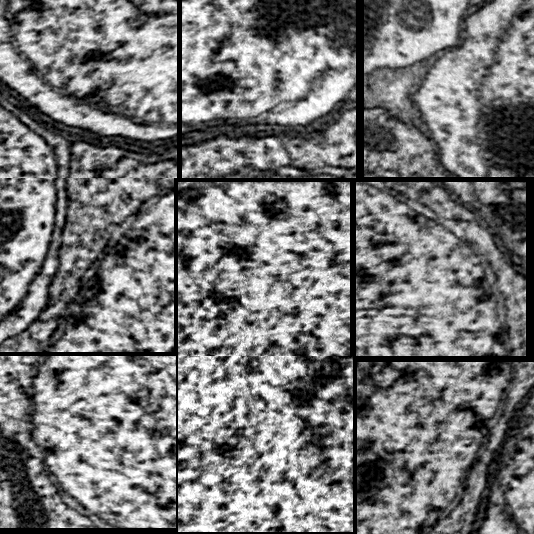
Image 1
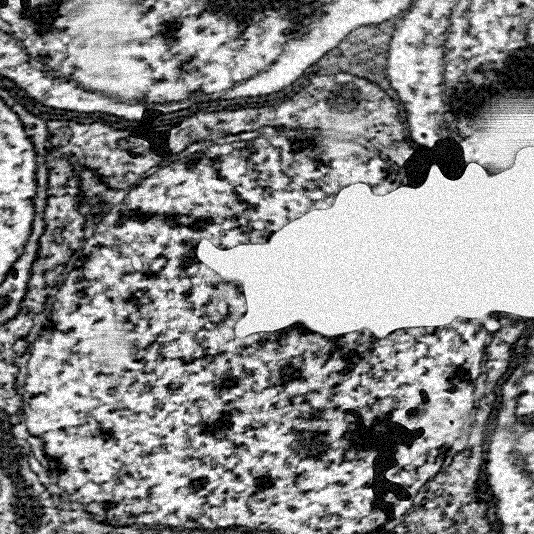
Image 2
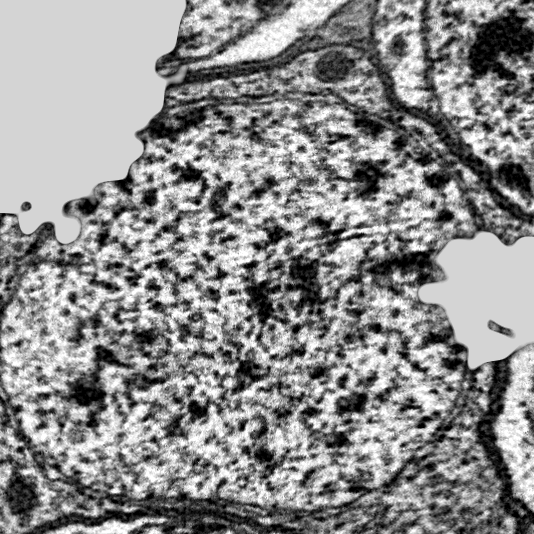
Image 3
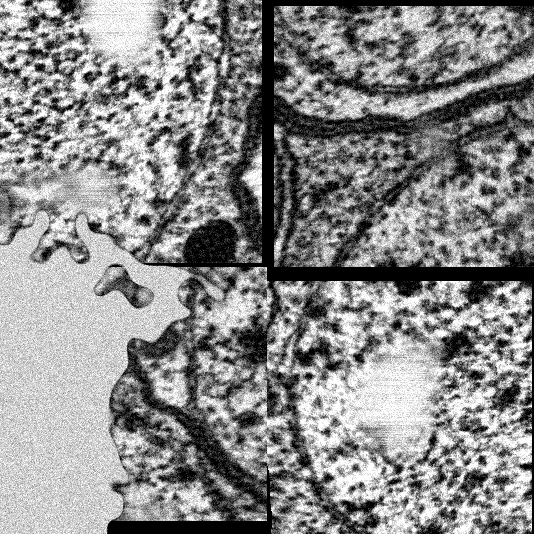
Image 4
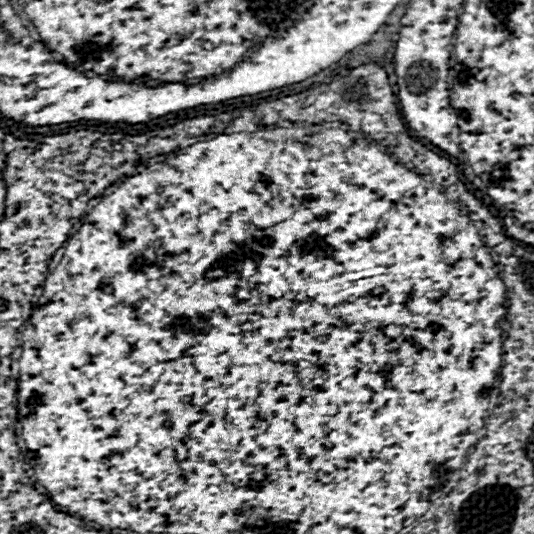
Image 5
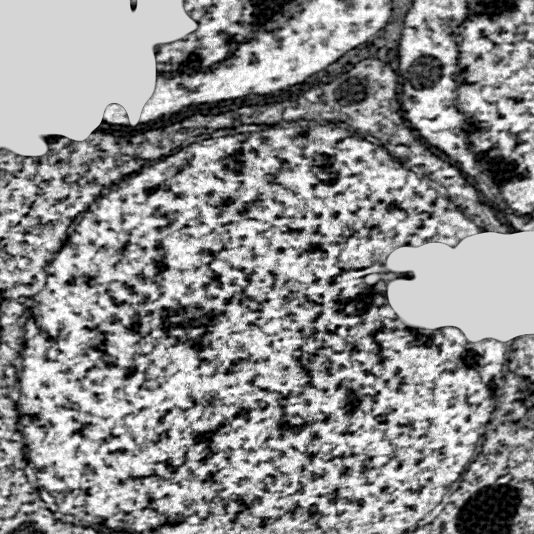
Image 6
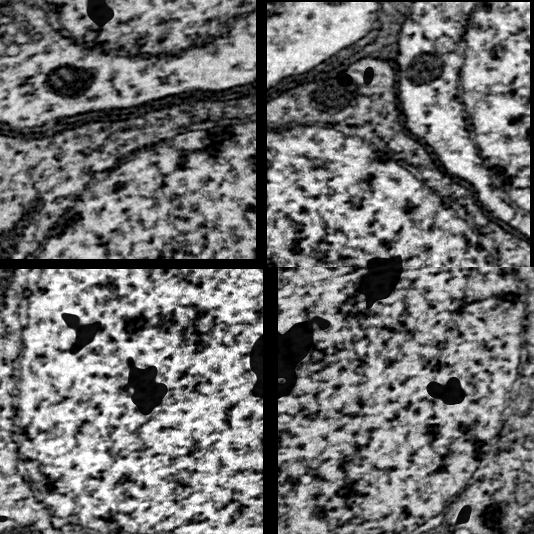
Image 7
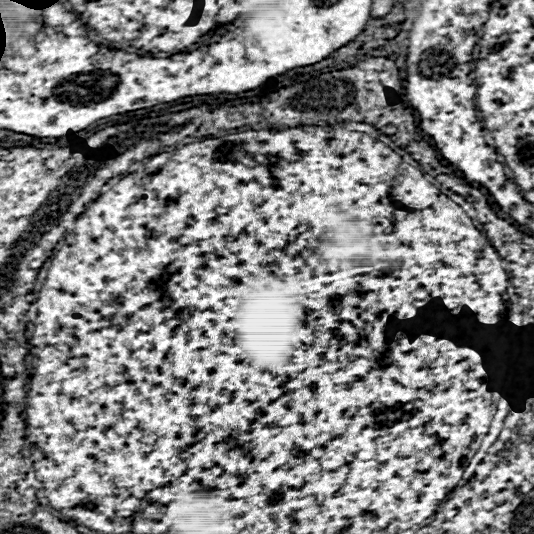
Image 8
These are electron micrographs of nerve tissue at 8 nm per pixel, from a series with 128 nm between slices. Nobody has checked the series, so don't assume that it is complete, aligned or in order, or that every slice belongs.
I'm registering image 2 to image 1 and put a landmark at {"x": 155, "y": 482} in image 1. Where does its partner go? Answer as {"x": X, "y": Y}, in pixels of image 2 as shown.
{"x": 141, "y": 468}

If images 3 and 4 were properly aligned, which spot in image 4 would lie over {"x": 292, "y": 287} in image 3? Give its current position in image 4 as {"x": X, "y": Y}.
{"x": 45, "y": 62}

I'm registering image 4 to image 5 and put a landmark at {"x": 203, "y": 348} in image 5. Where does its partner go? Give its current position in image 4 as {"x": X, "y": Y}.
{"x": 467, "y": 371}

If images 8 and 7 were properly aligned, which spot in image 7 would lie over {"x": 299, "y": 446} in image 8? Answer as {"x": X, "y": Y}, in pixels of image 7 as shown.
{"x": 310, "y": 445}

